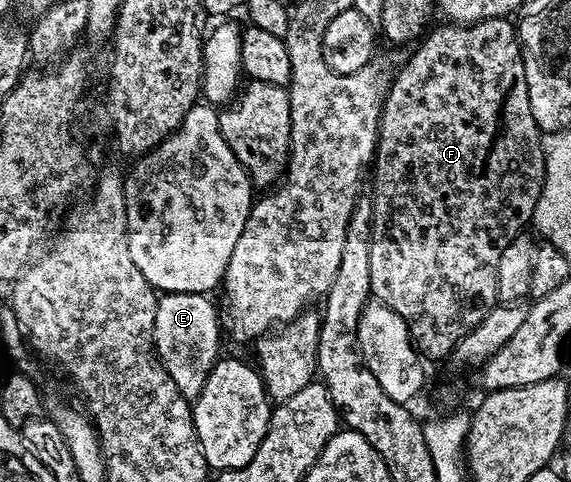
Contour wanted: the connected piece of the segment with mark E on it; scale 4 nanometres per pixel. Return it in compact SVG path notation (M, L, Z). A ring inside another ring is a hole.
M167 292L159 295L156 306L152 338L158 361L168 370L168 378L176 382L176 390L191 402L200 394L212 366L220 359L220 312L215 301L213 304L209 299L206 294Z

